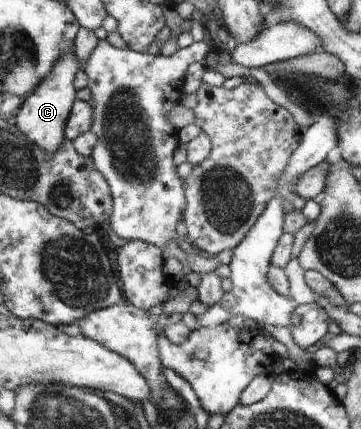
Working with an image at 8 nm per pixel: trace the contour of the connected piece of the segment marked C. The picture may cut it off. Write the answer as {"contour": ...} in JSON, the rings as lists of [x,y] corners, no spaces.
{"contour":[[[69,55],[63,61],[59,61],[53,69],[53,73],[43,80],[43,83],[37,87],[37,91],[33,92],[25,101],[25,105],[21,108],[19,115],[16,117],[17,125],[37,145],[43,149],[49,150],[49,153],[57,153],[59,149],[63,149],[63,145],[68,141],[68,121],[72,116],[74,105],[77,103],[77,86],[75,85],[77,75],[81,71],[81,63],[77,55]]]}

